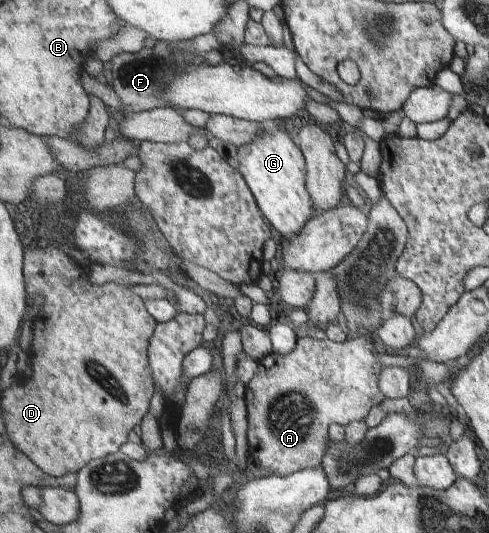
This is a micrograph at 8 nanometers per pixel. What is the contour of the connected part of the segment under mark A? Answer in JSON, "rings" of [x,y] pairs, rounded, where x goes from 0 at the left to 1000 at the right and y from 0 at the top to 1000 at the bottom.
{"rings":[[[753,629],[712,632],[701,642],[630,630],[611,634],[605,655],[585,666],[554,660],[534,672],[524,707],[499,734],[509,856],[528,865],[534,878],[560,886],[564,893],[591,893],[616,880],[654,878],[675,797],[691,794],[706,801],[714,794],[748,788],[761,765],[777,762],[791,747],[777,722],[789,689],[769,666],[769,647]]]}

